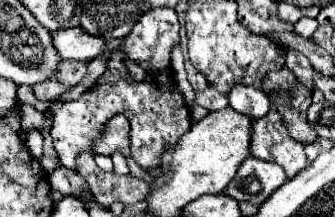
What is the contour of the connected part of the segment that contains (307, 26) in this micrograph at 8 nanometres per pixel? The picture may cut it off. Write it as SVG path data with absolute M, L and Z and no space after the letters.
M302 17L298 23L294 23L294 31L302 37L310 37L314 31L318 29L318 21L316 19L308 19L308 17Z

